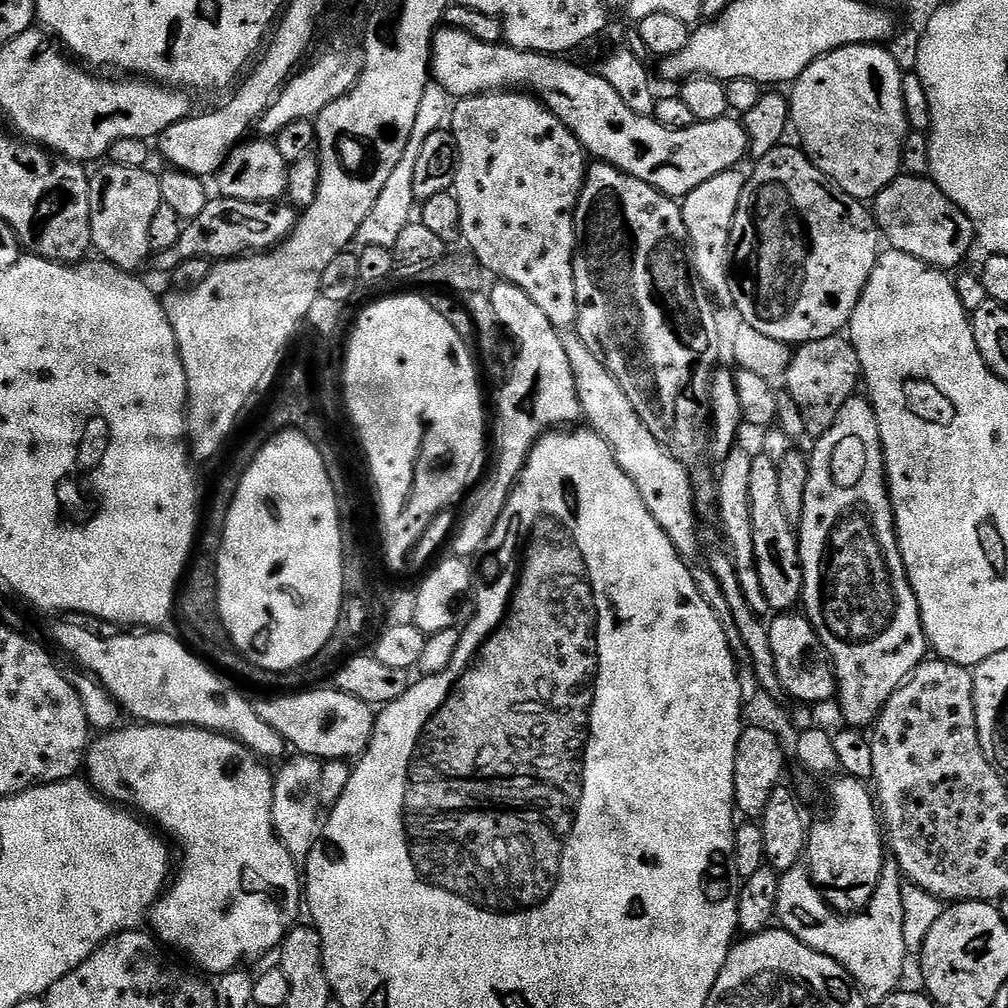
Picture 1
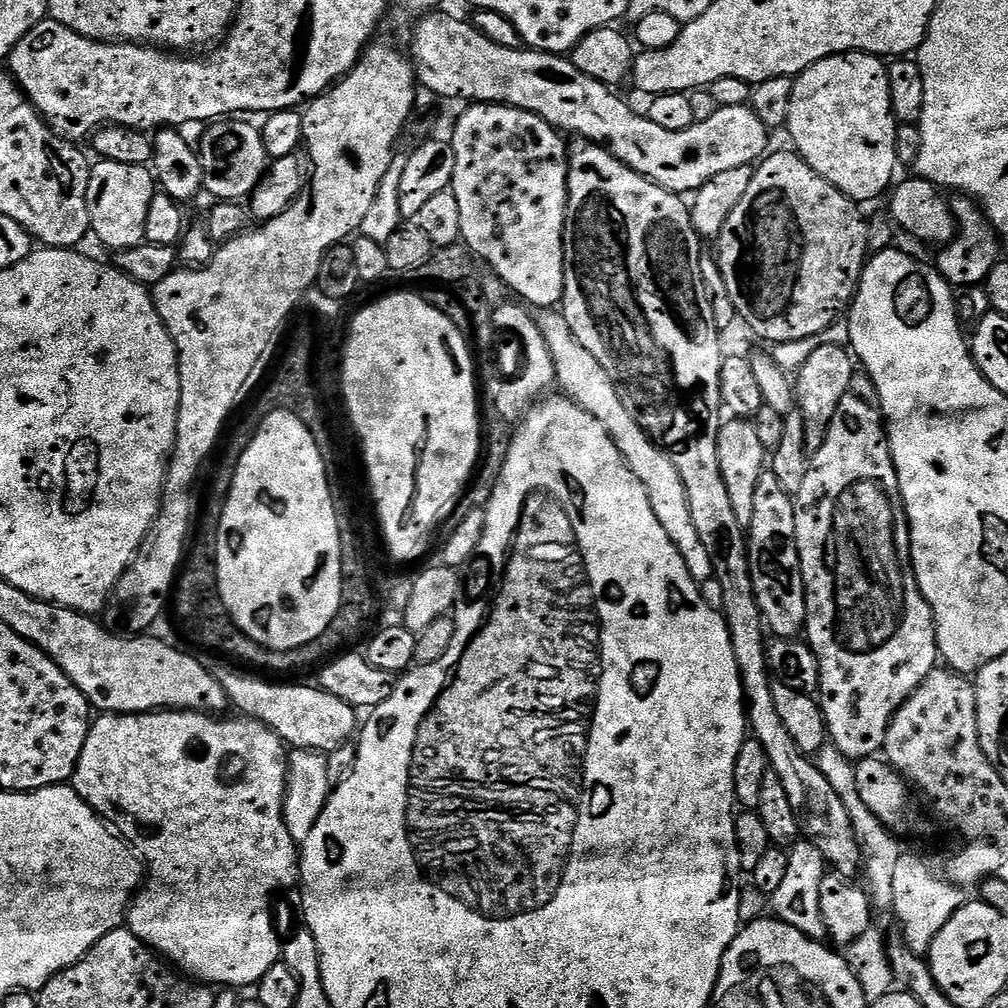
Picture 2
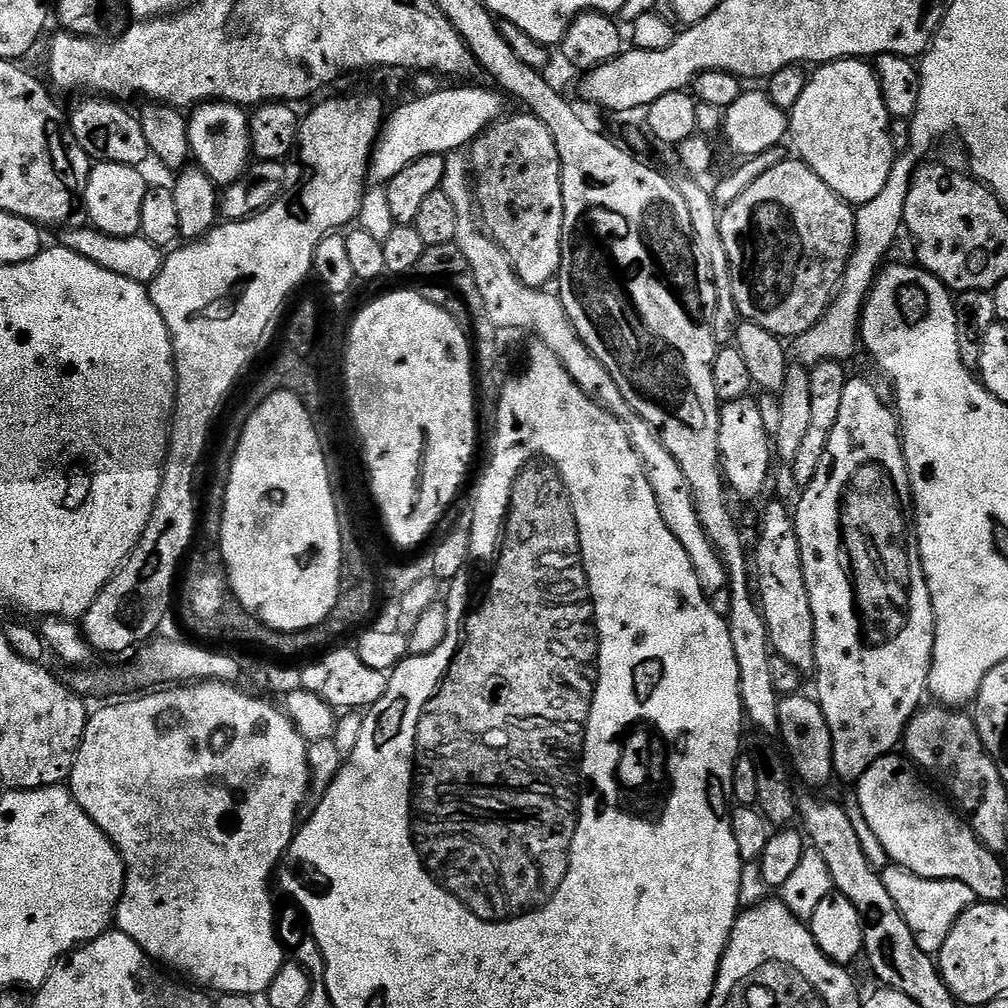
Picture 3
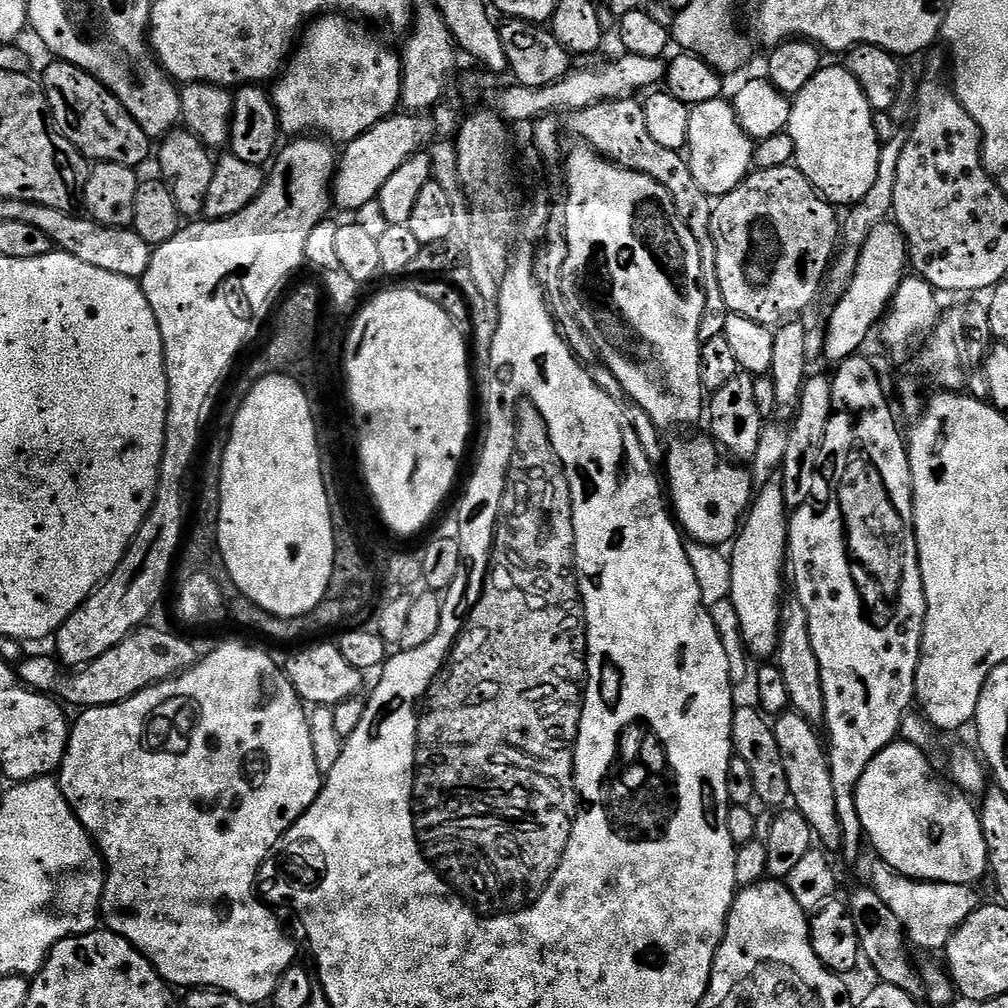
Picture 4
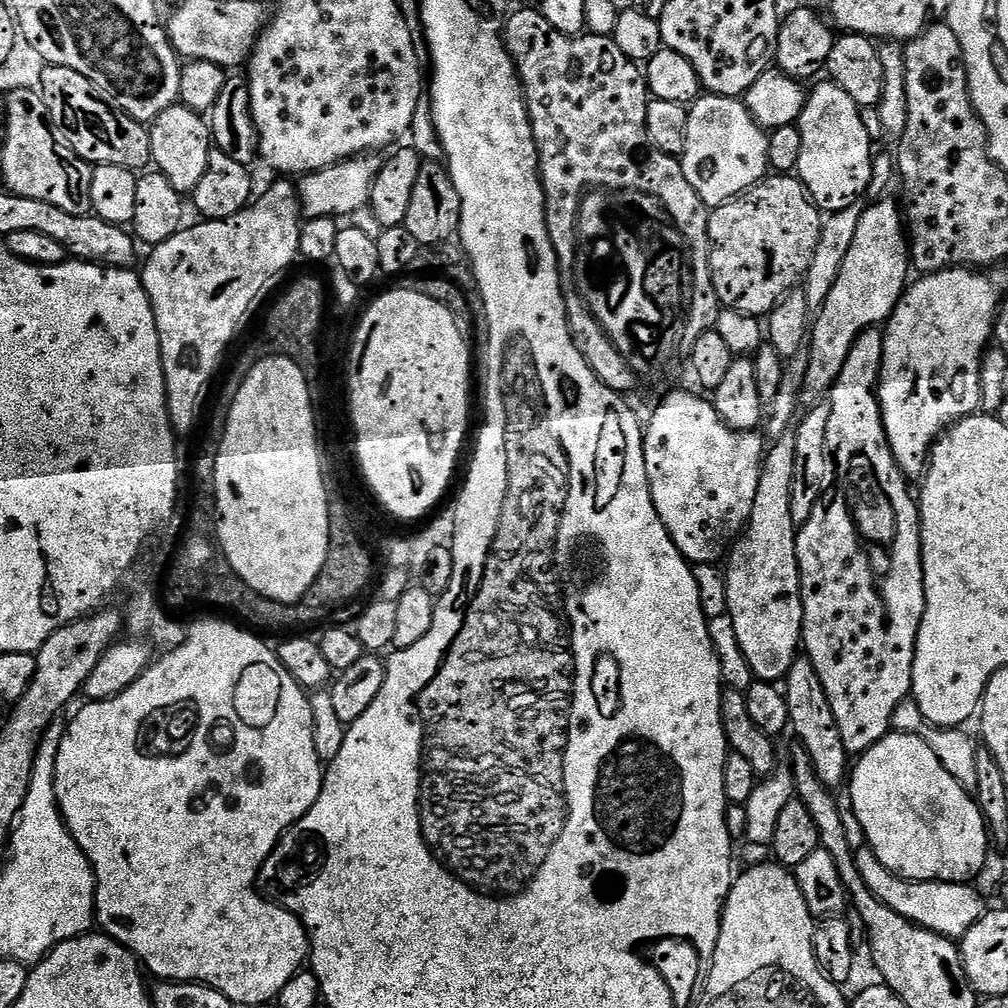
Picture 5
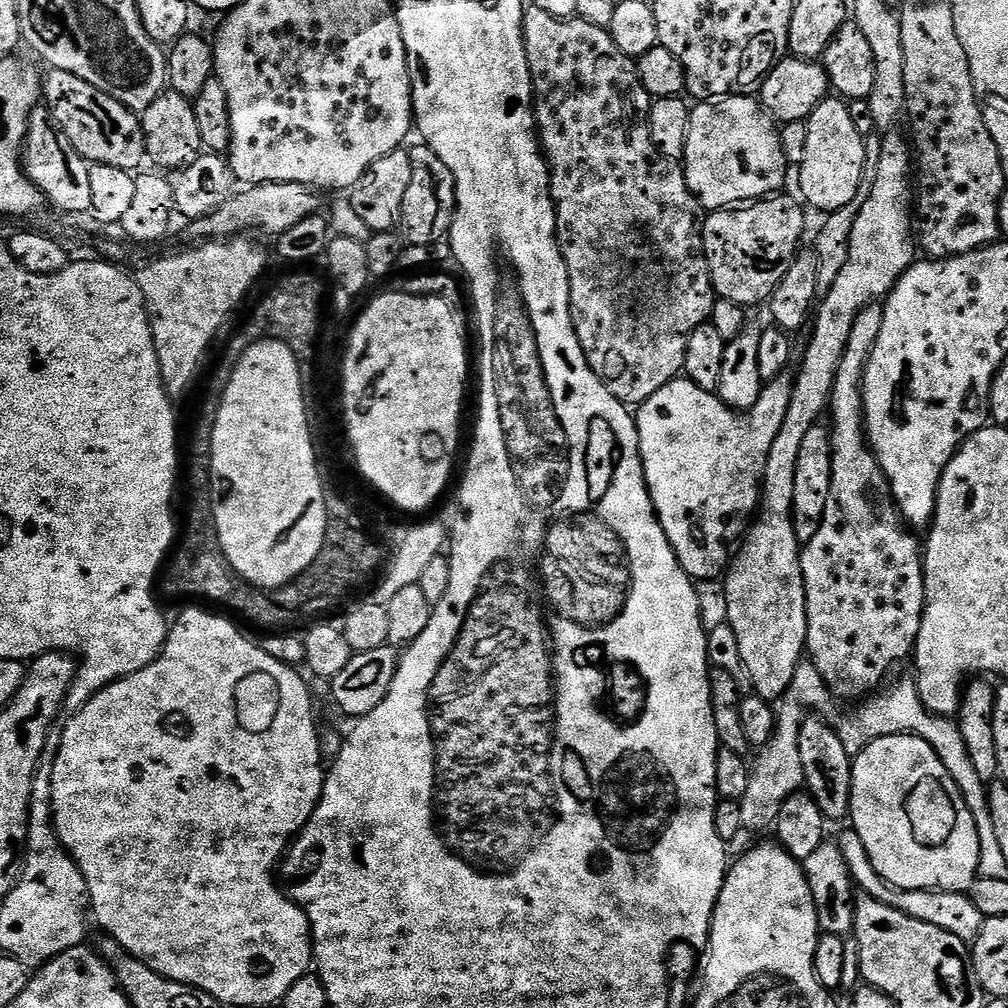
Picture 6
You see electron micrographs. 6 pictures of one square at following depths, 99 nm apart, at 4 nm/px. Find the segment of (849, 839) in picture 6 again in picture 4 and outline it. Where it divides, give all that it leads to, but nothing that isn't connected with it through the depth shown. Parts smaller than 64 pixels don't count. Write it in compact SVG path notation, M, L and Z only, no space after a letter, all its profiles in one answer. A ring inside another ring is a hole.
M876 862L872 868L870 887L890 906L894 918L904 927L907 939L928 952L947 949L950 938L981 907L982 899L971 884L940 884L937 880L913 880L894 870L889 864Z

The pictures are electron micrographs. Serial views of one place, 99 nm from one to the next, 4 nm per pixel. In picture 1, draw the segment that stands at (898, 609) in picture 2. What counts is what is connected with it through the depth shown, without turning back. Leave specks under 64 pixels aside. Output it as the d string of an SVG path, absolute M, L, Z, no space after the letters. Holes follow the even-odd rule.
M853 398L847 400L838 410L838 418L834 418L834 426L826 430L826 434L815 441L816 449L810 452L810 482L806 486L806 502L804 503L804 519L798 525L798 539L800 541L800 565L806 573L802 608L808 620L814 626L822 646L828 651L832 661L832 671L836 673L836 696L840 700L840 712L849 729L864 730L875 725L880 711L886 702L896 693L896 689L911 676L912 671L929 655L930 645L920 617L918 598L908 581L906 566L902 562L902 554L896 537L896 519L892 513L892 499L888 497L888 481L884 470L884 447L880 444L880 431L876 415L871 403L867 399Z

